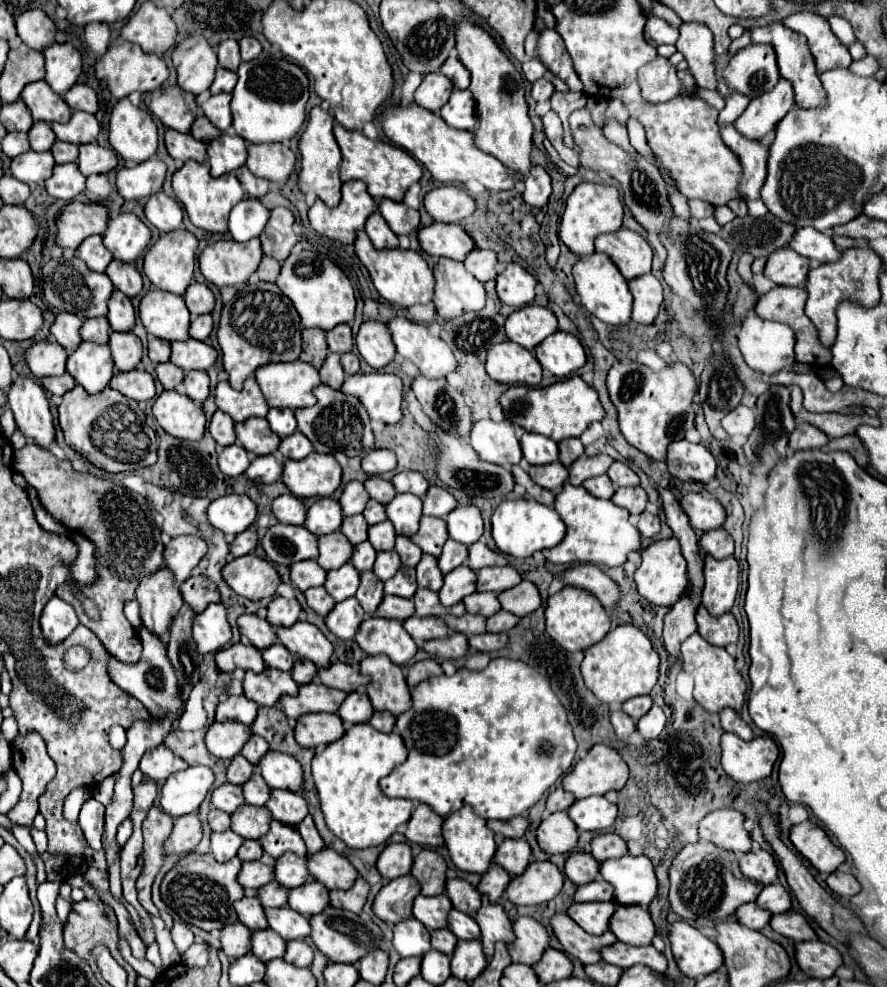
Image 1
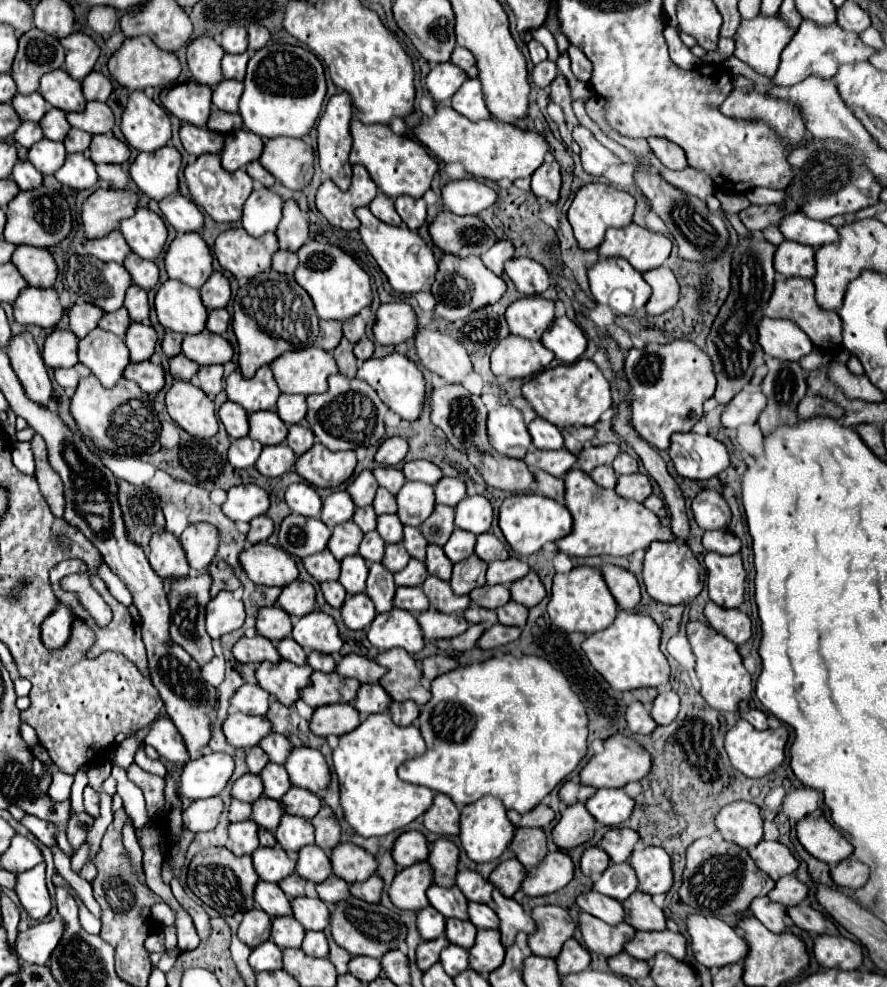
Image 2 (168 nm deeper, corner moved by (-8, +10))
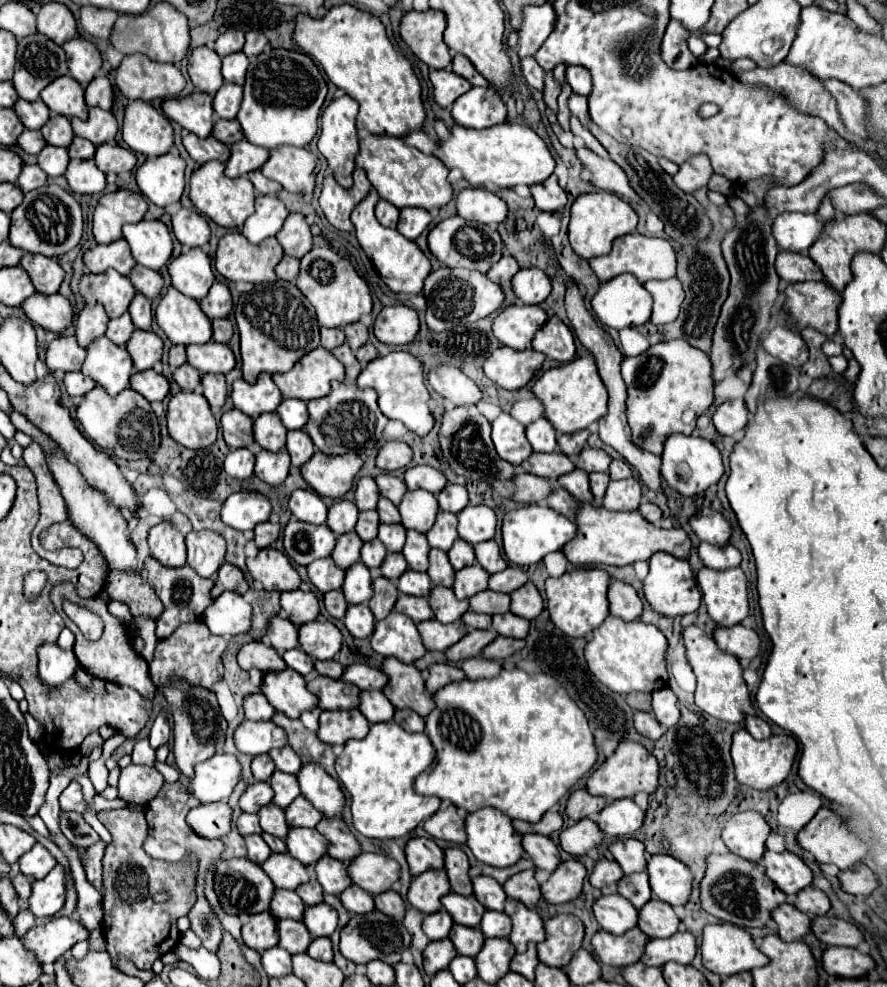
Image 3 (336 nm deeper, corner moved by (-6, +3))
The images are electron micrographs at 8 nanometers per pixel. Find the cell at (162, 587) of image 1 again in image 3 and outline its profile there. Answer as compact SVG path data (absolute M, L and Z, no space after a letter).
M161 522L149 530L151 556L167 568L181 568L185 564L185 540L169 522Z

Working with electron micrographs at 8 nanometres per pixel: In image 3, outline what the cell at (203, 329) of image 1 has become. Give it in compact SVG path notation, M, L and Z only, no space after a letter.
M217 318L211 322L213 326L213 340L215 342L229 342L229 338L233 336L233 326L227 318Z

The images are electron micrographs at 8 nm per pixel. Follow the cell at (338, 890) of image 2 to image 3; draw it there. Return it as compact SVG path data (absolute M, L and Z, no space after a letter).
M349 886L339 894L341 904L349 914L363 914L373 910L373 898L369 892L363 892L359 886Z

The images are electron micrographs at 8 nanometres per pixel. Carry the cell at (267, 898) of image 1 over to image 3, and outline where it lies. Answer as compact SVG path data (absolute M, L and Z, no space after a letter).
M315 880L305 882L305 884L297 886L297 890L295 890L295 892L301 896L301 900L303 900L307 906L319 904L319 902L323 900L323 890L321 890L321 886L319 886Z

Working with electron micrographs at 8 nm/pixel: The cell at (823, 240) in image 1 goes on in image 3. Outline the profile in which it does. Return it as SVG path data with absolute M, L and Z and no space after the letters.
M785 212L779 214L773 222L773 236L781 250L793 250L805 254L823 232L823 222L815 214L797 214Z

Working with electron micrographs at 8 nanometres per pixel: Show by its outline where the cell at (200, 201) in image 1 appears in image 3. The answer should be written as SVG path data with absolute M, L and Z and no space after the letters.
M205 162L201 168L197 168L189 180L189 198L197 208L197 212L211 218L215 224L223 228L241 228L243 222L255 212L253 208L255 190L247 176L227 178L223 170L225 170L225 164L221 162Z

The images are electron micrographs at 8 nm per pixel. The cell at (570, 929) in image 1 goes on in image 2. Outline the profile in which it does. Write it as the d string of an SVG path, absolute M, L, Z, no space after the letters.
M581 913L579 929L583 933L587 949L603 955L603 957L615 957L623 951L625 943L635 937L635 929L629 923L609 925L589 913Z

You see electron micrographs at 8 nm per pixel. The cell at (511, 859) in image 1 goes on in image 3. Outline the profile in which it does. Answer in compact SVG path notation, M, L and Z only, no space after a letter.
M525 834L523 836L523 848L525 848L525 854L533 860L535 868L539 868L539 870L553 872L557 868L557 864L561 862L557 844L553 844L547 836Z

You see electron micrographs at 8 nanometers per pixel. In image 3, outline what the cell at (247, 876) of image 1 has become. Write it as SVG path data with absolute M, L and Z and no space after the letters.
M271 854L269 860L265 860L265 864L261 864L261 868L265 870L267 876L271 876L275 888L285 888L285 890L293 890L303 882L309 882L309 874L305 870L305 866L295 860L293 856L285 854Z

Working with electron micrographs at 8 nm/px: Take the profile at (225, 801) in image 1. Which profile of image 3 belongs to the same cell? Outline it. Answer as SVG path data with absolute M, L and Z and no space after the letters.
M253 782L239 798L239 806L243 812L259 812L263 804L269 804L273 798L273 790L267 782Z

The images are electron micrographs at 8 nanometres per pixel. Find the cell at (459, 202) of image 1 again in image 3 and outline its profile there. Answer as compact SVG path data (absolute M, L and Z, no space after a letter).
M465 188L455 198L457 214L471 222L499 224L507 216L507 204L485 188Z

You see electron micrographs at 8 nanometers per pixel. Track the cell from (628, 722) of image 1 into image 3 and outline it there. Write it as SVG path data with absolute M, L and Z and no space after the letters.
M635 712L633 716L633 724L635 724L635 730L641 734L641 736L647 736L651 740L659 740L661 734L665 732L663 726L653 718L651 712Z

